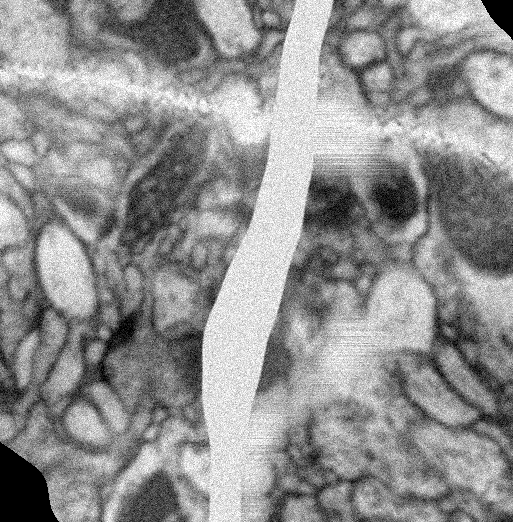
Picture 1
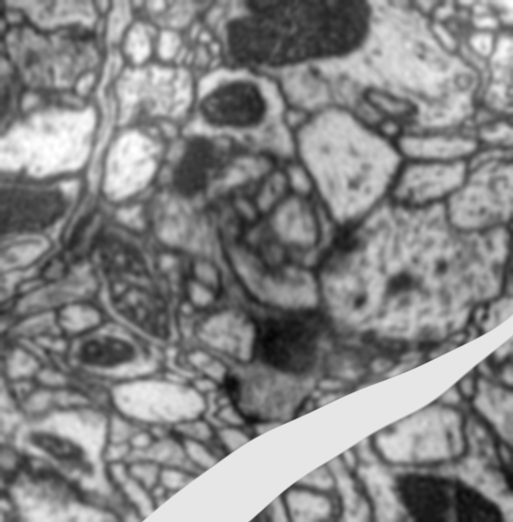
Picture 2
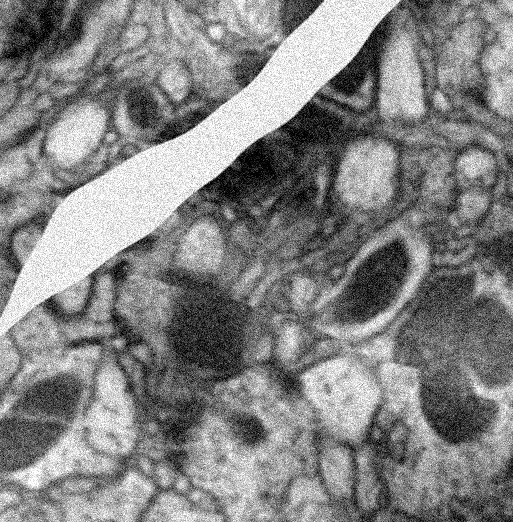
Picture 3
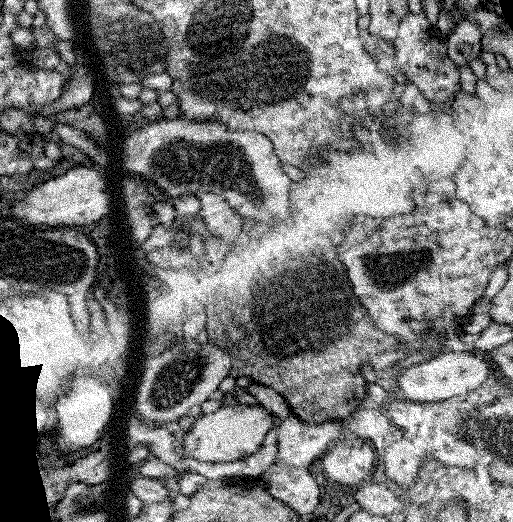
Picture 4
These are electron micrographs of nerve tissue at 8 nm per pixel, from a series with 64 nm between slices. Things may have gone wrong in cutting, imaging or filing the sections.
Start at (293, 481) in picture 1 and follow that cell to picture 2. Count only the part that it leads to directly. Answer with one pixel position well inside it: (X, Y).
(452, 395)

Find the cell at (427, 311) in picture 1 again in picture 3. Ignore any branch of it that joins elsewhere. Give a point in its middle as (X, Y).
(341, 392)

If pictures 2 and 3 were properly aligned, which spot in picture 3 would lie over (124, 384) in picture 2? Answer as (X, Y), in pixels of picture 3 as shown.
(106, 105)

